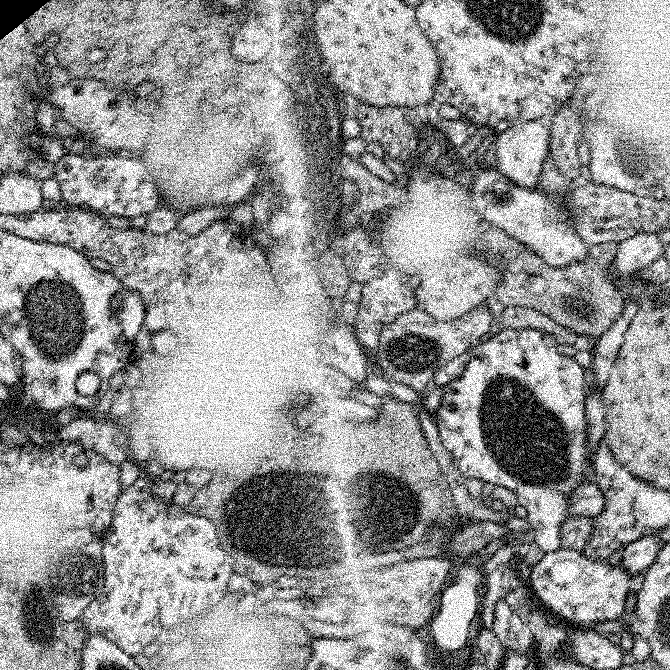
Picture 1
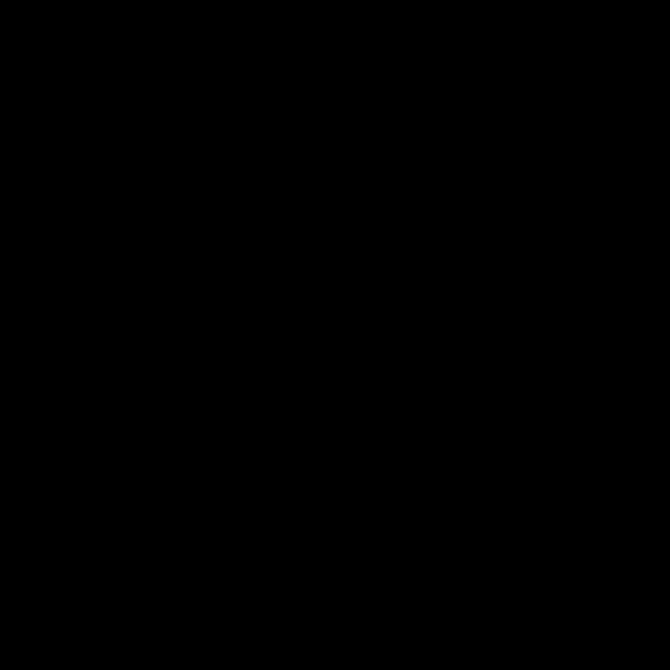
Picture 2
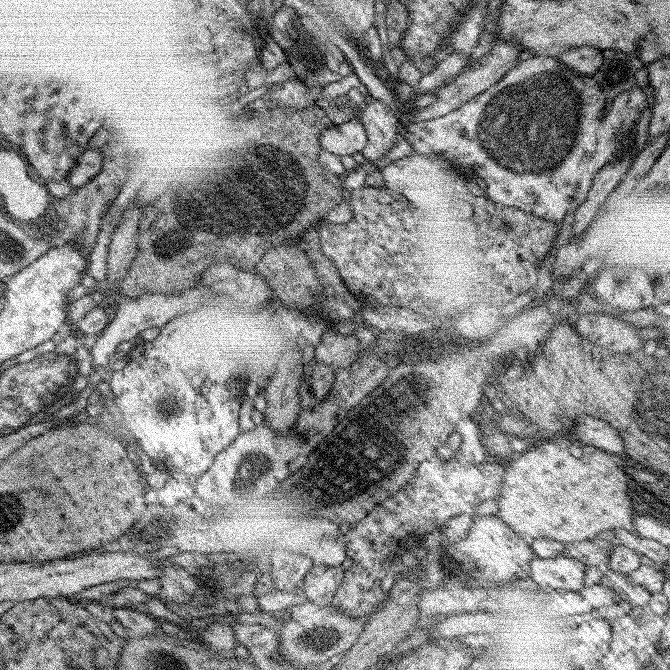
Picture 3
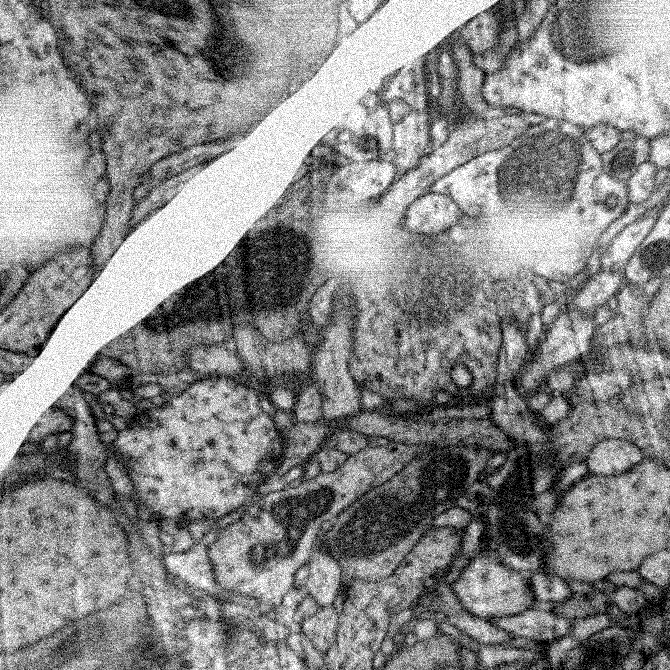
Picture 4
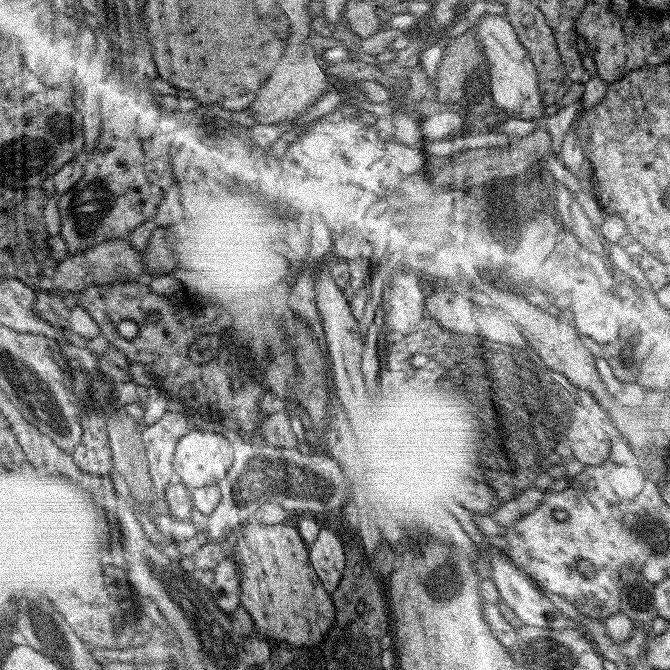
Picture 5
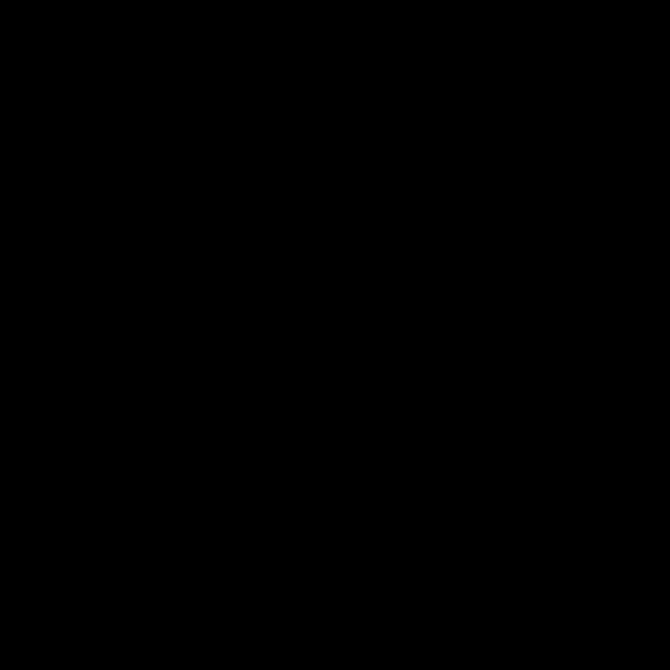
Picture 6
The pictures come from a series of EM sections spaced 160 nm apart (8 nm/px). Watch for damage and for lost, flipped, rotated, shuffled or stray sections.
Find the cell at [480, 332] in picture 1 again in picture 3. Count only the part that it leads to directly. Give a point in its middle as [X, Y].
[262, 367]

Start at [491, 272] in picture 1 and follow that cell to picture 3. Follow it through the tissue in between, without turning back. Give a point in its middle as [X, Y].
[281, 393]

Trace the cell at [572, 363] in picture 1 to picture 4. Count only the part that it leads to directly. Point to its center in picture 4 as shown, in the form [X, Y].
[198, 458]

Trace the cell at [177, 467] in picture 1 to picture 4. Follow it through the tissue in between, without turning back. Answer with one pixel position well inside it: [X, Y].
[349, 184]

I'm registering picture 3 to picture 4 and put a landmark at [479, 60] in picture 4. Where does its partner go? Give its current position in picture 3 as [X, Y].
[433, 20]

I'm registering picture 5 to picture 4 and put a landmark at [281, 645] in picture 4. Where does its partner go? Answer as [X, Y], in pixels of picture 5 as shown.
[135, 211]

